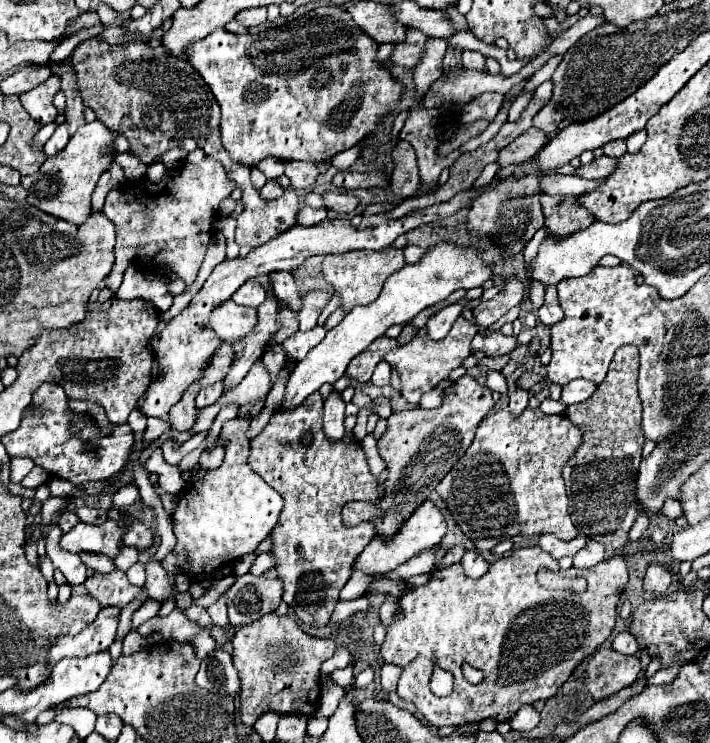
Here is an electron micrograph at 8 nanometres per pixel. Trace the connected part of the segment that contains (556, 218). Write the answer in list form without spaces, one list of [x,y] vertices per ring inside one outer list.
[[[542,194],[540,196],[540,204],[542,204],[544,218],[546,218],[548,234],[568,236],[568,234],[572,234],[572,232],[576,232],[580,228],[586,228],[588,224],[594,222],[594,216],[576,202],[576,196],[546,196],[546,194]]]

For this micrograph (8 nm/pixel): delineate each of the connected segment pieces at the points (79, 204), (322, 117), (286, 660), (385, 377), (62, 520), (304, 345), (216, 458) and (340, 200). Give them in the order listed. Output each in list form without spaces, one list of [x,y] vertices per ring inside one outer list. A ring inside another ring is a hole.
[[[100,120],[82,124],[76,134],[70,138],[66,148],[42,164],[42,168],[32,176],[22,176],[22,186],[28,192],[28,202],[40,208],[42,212],[62,218],[72,224],[82,224],[90,214],[90,196],[100,178],[100,174],[114,160],[114,134]],[[102,150],[112,154],[104,156]]]
[[[322,4],[298,20],[264,30],[262,34],[236,36],[224,28],[214,30],[204,40],[190,44],[184,54],[194,70],[202,74],[222,108],[222,144],[234,162],[254,166],[254,162],[268,156],[280,160],[328,162],[338,152],[366,138],[378,124],[378,118],[386,116],[400,100],[402,86],[374,62],[378,44],[372,46],[372,42],[374,40],[352,22],[346,10]]]
[[[266,614],[252,624],[240,626],[234,634],[232,646],[232,660],[242,682],[240,708],[244,724],[252,726],[254,720],[266,710],[310,716],[318,708],[320,664],[334,654],[334,640],[306,634],[288,614]]]
[[[378,362],[374,374],[372,374],[372,384],[374,386],[386,386],[390,384],[390,364],[388,362]]]
[[[66,510],[60,518],[58,518],[58,526],[64,530],[64,532],[68,532],[68,530],[72,530],[72,526],[76,526],[80,520],[78,520],[78,516],[72,512],[72,510]]]
[[[322,324],[314,326],[312,330],[308,332],[294,332],[292,336],[288,336],[284,342],[282,342],[282,348],[284,348],[284,354],[286,354],[286,360],[290,362],[300,362],[306,358],[306,354],[318,346],[322,342],[322,338],[326,336],[326,328]]]
[[[215,446],[210,450],[205,450],[201,453],[199,463],[202,468],[206,470],[216,469],[222,464],[225,456],[225,448],[222,446]]]
[[[326,192],[324,194],[324,204],[326,208],[332,208],[336,212],[342,212],[342,214],[350,214],[352,210],[358,208],[358,198],[350,196],[350,194],[338,194],[338,192]]]

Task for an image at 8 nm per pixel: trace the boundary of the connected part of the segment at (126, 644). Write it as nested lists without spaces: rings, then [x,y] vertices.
[[[132,630],[132,632],[129,632],[125,636],[123,640],[122,654],[124,655],[134,654],[140,651],[141,649],[145,648],[145,646],[147,645],[146,640],[135,631],[136,630]]]

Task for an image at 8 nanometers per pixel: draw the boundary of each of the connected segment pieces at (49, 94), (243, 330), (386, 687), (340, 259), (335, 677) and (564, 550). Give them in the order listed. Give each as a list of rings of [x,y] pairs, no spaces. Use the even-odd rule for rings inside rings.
[[[50,76],[38,88],[22,94],[20,102],[34,120],[38,120],[40,124],[48,124],[54,122],[58,116],[58,110],[52,104],[56,92],[60,92],[60,76]]]
[[[226,300],[210,314],[210,326],[220,340],[232,342],[246,336],[256,326],[256,310]]]
[[[384,664],[380,668],[380,682],[382,682],[382,690],[384,692],[394,692],[398,686],[398,678],[400,678],[400,668],[396,664]]]
[[[392,246],[384,248],[384,250],[352,250],[352,252],[344,252],[344,254],[332,254],[326,256],[322,262],[322,274],[326,278],[326,282],[332,284],[332,288],[336,292],[340,292],[342,302],[340,306],[350,312],[350,306],[360,306],[364,304],[364,298],[378,298],[384,280],[394,274],[396,270],[400,270],[404,266],[404,256],[402,250],[396,250]]]
[[[348,666],[348,668],[344,668],[344,670],[334,670],[334,672],[330,674],[330,678],[332,678],[332,682],[338,684],[338,686],[348,686],[348,684],[352,682],[352,666]]]
[[[542,534],[538,538],[538,548],[542,548],[544,552],[548,552],[550,556],[554,556],[558,560],[562,556],[574,556],[586,542],[588,542],[588,536],[584,536],[584,534],[576,536],[570,542],[562,542],[562,540],[558,540],[556,536],[550,536],[550,534]]]

